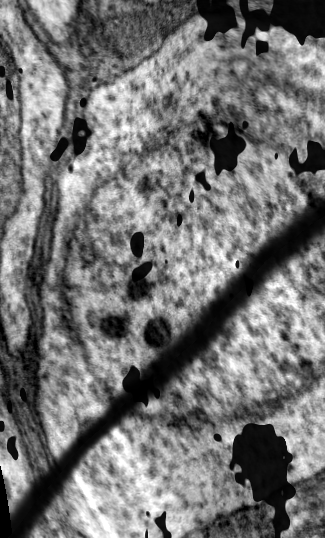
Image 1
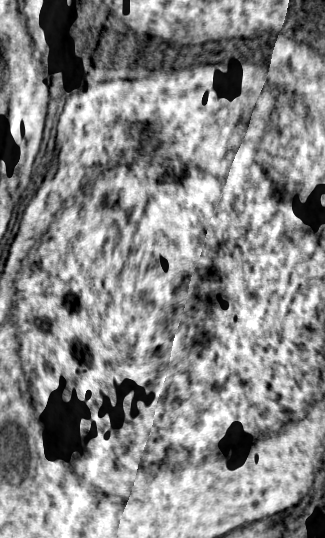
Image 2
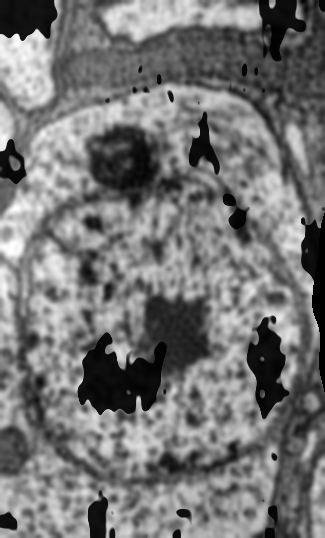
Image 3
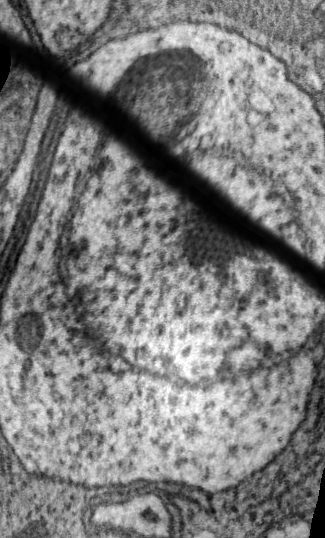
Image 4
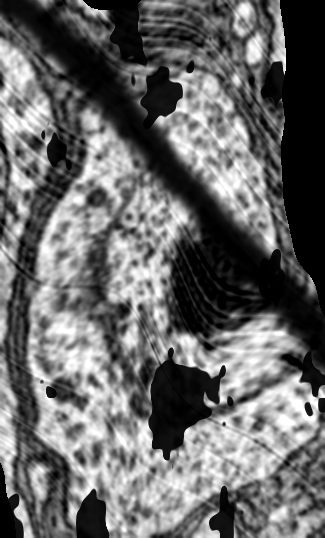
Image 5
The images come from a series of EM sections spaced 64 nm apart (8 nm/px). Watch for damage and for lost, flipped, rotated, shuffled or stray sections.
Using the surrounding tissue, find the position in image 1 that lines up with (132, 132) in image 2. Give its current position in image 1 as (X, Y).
(160, 111)

